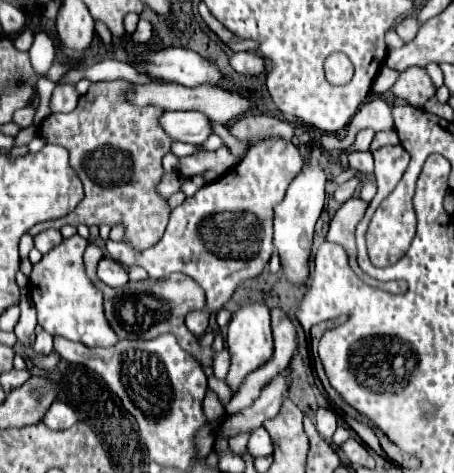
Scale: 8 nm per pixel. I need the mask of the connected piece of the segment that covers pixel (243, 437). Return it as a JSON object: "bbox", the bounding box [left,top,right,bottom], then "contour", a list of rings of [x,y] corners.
{"bbox":[229,432,250,455],"contour":[[[249,432],[237,434],[229,439],[229,446],[235,454],[240,455],[247,447],[247,443],[250,437]]]}

